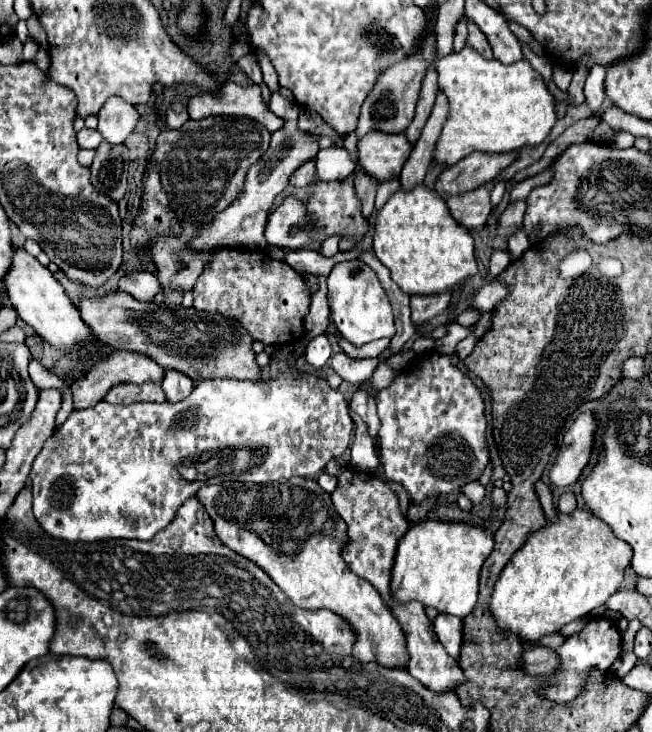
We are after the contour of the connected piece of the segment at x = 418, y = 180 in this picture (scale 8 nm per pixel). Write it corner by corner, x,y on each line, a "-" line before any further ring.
441,95
437,97
435,105
433,105
433,111
423,127
423,133
417,141
417,145
413,147
403,171
401,171
401,177
399,177
399,183
403,189
413,189
413,185
421,185
423,179
425,179
425,173
427,173
427,167
431,165
431,153
433,153
433,143
435,143
435,137
437,137
437,131
441,131
443,127
443,121
445,121
445,115
447,115
447,107
445,107
445,99
441,99

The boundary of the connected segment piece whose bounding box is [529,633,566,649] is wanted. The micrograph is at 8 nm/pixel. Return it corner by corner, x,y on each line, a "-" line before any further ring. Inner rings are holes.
553,633
551,635
547,635
541,638
537,643
529,642
529,644
532,646
541,645
552,649
556,649
557,647
560,647
565,642
565,639
566,638
564,636
561,636
557,633

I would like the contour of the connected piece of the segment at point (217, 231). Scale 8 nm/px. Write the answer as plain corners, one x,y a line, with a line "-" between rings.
273,91
271,101
269,101
269,109
285,121
285,127
271,135
269,149
261,155
261,159
257,163
253,163
249,167
249,175
245,175
245,189
241,191
241,195
233,203
229,203
223,211
213,215
211,225
207,229
203,229
199,235
191,237
189,247
193,251
197,251
197,253
203,251
205,253
205,251
213,251
213,247
223,249
223,247
243,247
243,245
249,251
257,251
257,249
265,251
267,243
265,243
263,231
265,231
267,215
269,215
269,209
271,209
275,197
287,187
289,177
303,163
315,159
315,155
319,153
317,135
307,135
297,127
299,105
295,101
289,101
279,91

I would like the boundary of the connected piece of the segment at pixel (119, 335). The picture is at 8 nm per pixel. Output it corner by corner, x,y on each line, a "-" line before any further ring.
113,291
103,299
83,299
81,319
91,327
93,335
125,351
149,355
163,369
175,369
189,375
193,381
229,377
229,379
259,379
259,367
251,351
253,339
221,315
201,315
193,307
171,307
157,303
141,303
123,291

